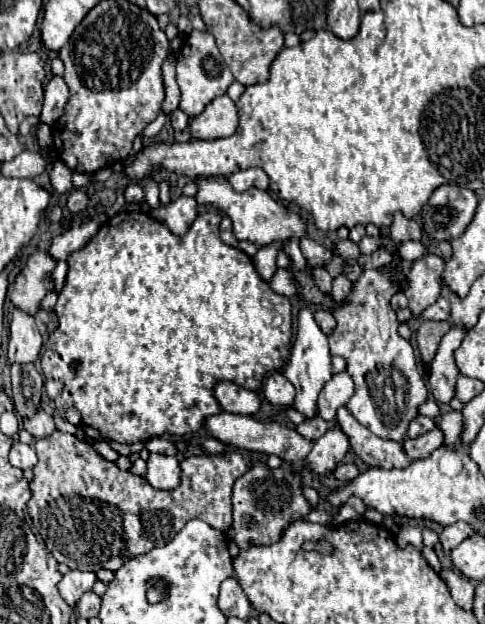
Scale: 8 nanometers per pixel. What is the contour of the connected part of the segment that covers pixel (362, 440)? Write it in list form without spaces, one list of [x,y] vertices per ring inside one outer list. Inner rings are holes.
[[[347,408],[337,410],[337,424],[347,434],[351,450],[367,464],[377,468],[407,468],[413,460],[405,454],[403,446],[395,440],[385,440],[379,436],[367,436],[369,430],[363,428]]]

